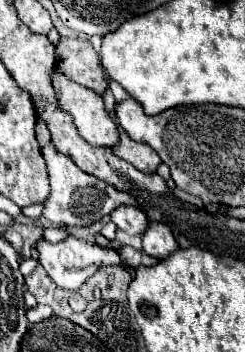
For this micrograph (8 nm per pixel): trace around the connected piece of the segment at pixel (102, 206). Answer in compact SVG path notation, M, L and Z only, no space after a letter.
M47 144L41 148L41 154L45 158L47 170L49 170L49 198L43 202L43 218L51 224L67 224L67 226L89 226L95 220L101 220L103 216L109 216L117 206L138 206L136 200L129 198L129 194L115 190L113 186L105 184L103 180L85 174L75 166L75 162L55 150L53 144Z

